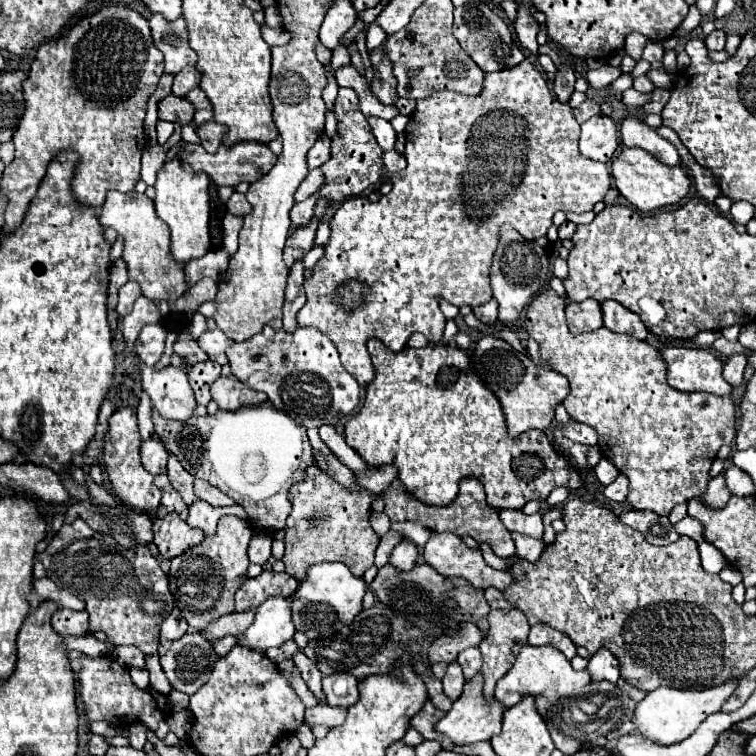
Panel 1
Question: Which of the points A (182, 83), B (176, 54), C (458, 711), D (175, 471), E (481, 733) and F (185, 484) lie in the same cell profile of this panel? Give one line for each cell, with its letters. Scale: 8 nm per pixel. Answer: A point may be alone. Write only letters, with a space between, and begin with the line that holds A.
A
B
C E
D F

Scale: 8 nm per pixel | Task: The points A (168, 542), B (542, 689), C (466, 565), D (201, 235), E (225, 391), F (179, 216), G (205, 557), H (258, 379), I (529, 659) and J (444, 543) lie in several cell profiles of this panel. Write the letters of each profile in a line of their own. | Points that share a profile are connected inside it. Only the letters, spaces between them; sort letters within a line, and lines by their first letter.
A
B I
C J
D F
E
G
H

